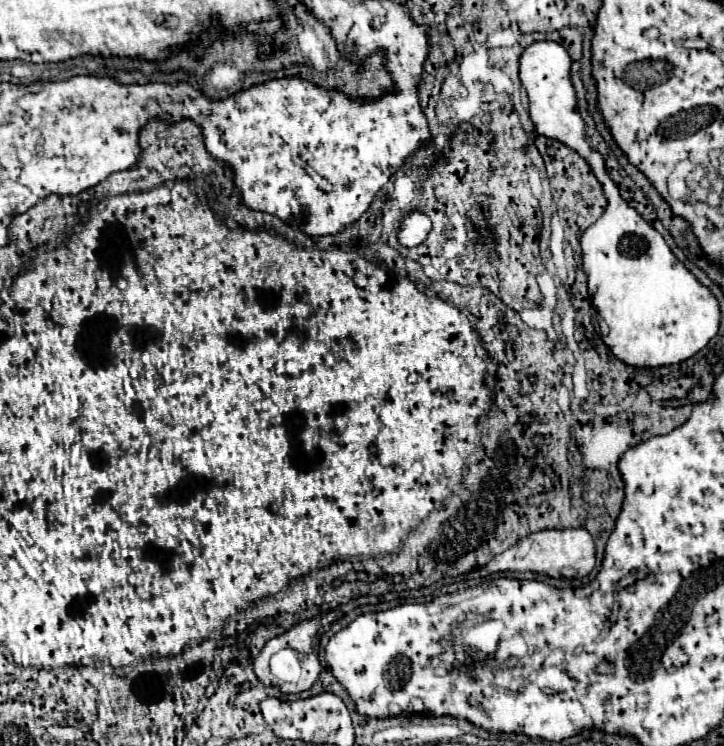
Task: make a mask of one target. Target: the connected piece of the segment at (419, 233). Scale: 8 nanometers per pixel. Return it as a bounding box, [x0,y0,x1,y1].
[399,212,431,246]

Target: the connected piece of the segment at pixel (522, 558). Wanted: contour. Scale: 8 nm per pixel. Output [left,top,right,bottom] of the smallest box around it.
[487,528,595,578]

